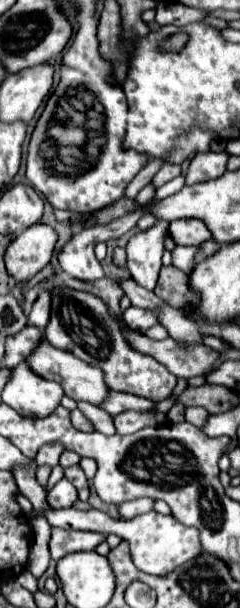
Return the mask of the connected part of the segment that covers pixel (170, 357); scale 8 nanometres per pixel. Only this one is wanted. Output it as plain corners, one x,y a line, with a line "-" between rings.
120,324
120,326
122,326
122,334
132,350
156,358
176,378
188,380
194,376
204,376
218,358
218,352
210,350
204,344
198,344
196,348
180,348
178,344
174,344
172,338
156,342
140,332
130,330
126,324

